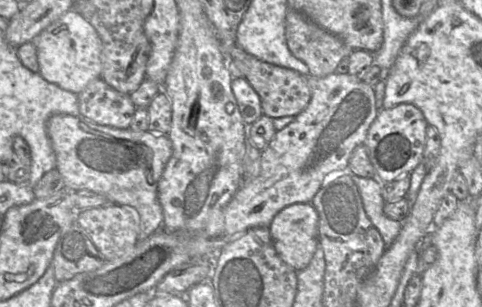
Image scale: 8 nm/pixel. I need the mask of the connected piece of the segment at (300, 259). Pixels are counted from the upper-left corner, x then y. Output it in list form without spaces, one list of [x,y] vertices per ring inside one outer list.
[[[294,203],[280,210],[269,226],[279,257],[296,271],[310,263],[318,245],[319,216],[309,203]]]

